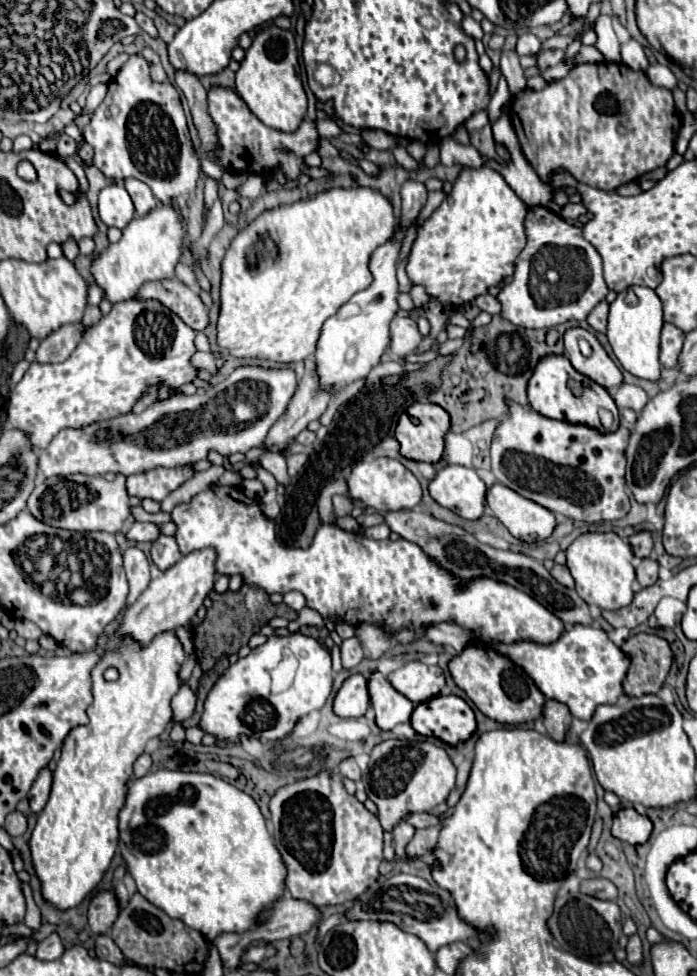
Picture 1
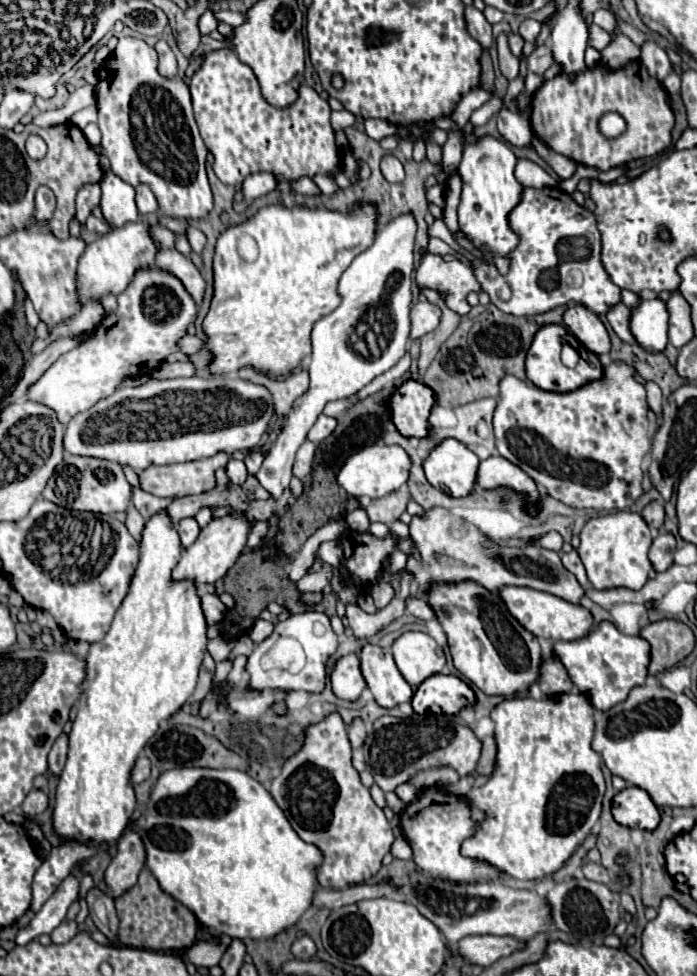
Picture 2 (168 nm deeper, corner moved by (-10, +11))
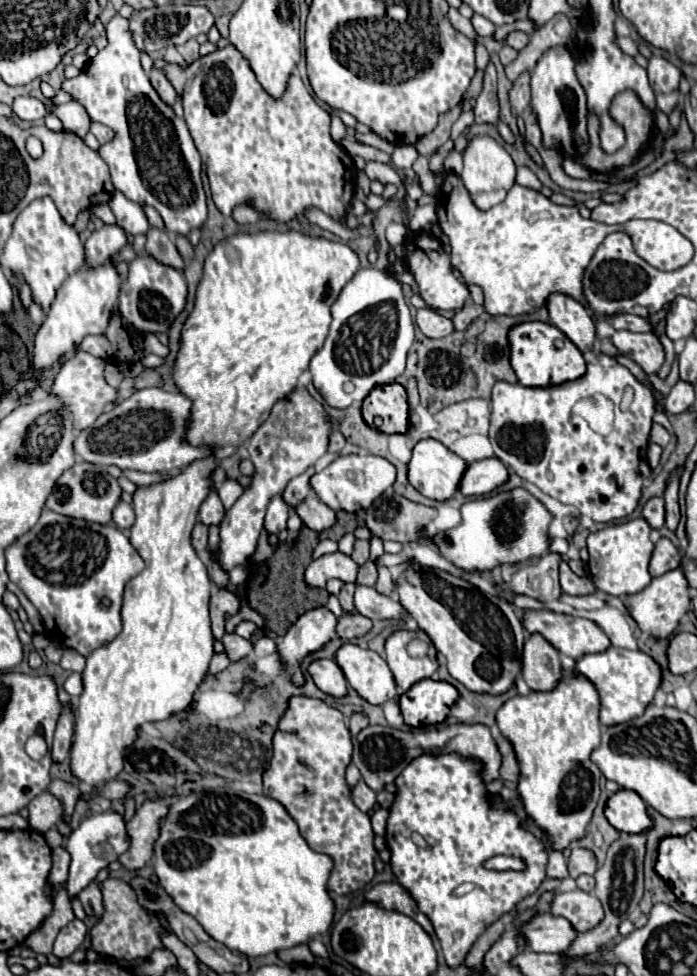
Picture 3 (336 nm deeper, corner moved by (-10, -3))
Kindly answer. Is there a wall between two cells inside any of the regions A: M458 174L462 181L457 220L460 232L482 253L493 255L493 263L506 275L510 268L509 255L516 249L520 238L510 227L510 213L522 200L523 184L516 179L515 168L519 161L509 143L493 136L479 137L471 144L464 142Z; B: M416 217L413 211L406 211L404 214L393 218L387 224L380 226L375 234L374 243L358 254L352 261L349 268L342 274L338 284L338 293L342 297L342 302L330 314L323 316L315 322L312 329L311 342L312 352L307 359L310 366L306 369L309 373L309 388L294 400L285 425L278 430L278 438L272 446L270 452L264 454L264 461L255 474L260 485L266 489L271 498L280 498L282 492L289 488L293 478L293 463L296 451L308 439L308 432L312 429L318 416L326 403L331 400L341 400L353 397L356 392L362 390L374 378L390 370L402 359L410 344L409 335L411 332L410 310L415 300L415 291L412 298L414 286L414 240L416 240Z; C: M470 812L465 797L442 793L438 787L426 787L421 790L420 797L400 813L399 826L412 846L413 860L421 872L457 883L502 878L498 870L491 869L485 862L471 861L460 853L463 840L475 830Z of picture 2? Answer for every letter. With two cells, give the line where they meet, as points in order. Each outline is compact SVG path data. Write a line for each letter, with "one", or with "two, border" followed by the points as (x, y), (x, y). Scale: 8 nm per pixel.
A: one
B: one
C: one

